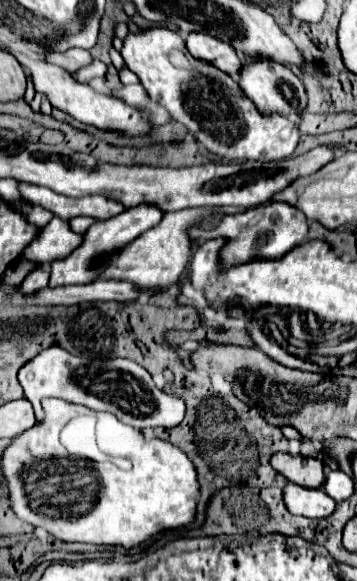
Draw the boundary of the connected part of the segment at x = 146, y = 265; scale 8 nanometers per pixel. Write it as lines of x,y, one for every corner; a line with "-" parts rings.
202,206
202,208
186,208
186,210
178,210
178,212
166,212
158,226
146,230
138,240
128,244
120,254
112,256
108,260
106,272
102,272
100,278
130,280
130,282
138,284
138,288
166,288
166,286
172,286
194,256
192,238
188,236
188,230
200,226
208,218
238,214
238,212
244,212
244,210
248,210
248,208
240,208
240,206

